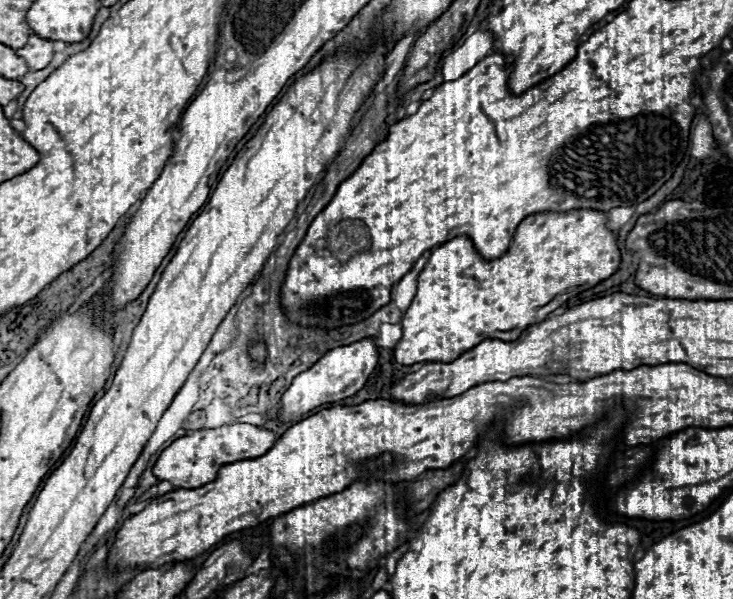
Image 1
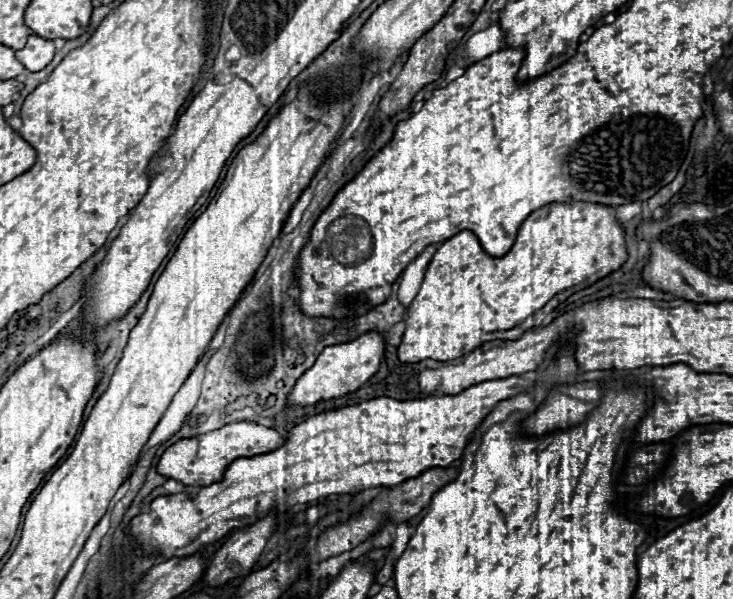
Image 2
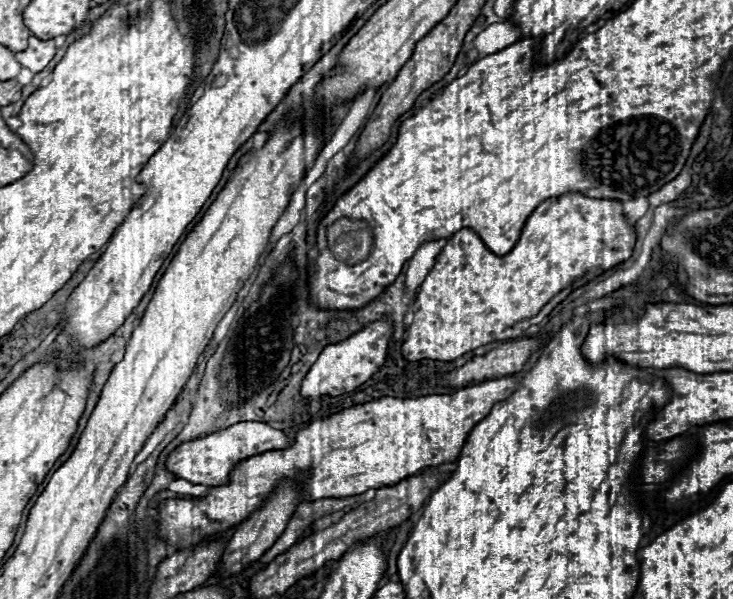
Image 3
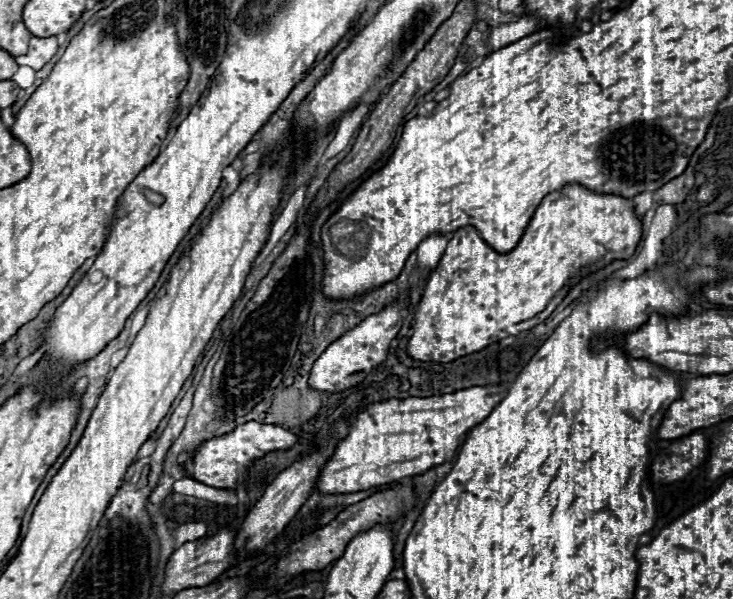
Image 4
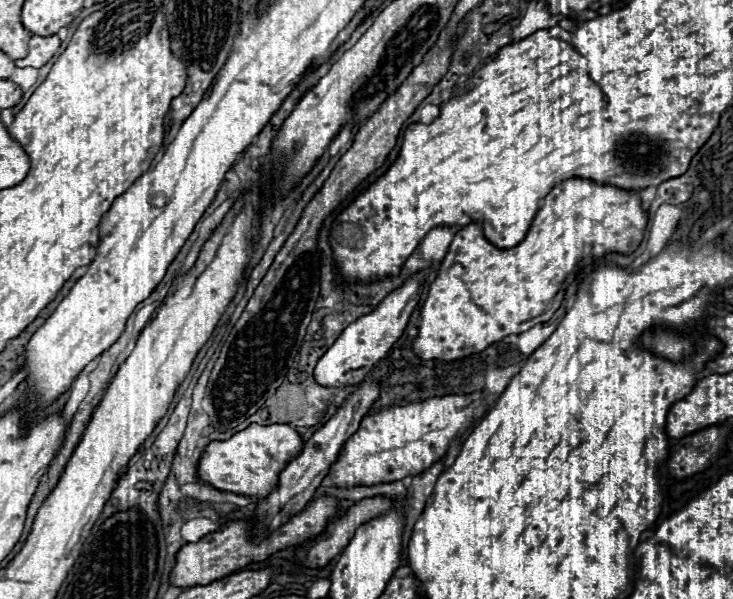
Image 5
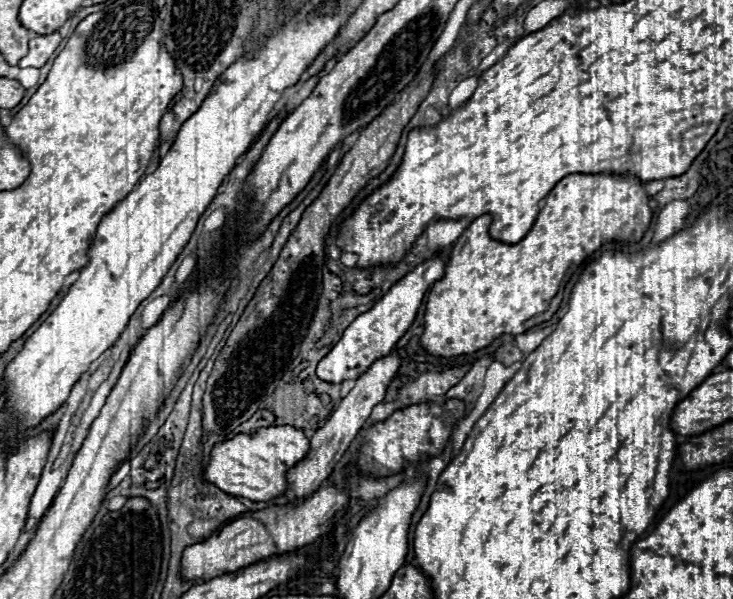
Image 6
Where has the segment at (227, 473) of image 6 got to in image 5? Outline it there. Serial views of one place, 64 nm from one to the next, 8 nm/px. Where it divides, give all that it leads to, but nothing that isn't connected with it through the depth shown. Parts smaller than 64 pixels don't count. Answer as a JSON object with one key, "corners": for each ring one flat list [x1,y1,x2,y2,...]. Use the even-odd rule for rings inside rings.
{"corners":[[250,424,246,430,236,432,230,440,210,442,200,458,198,476,202,482,208,482,224,492,266,498,278,486,280,472,290,464,290,460,300,456,302,448,304,440,290,424]]}

